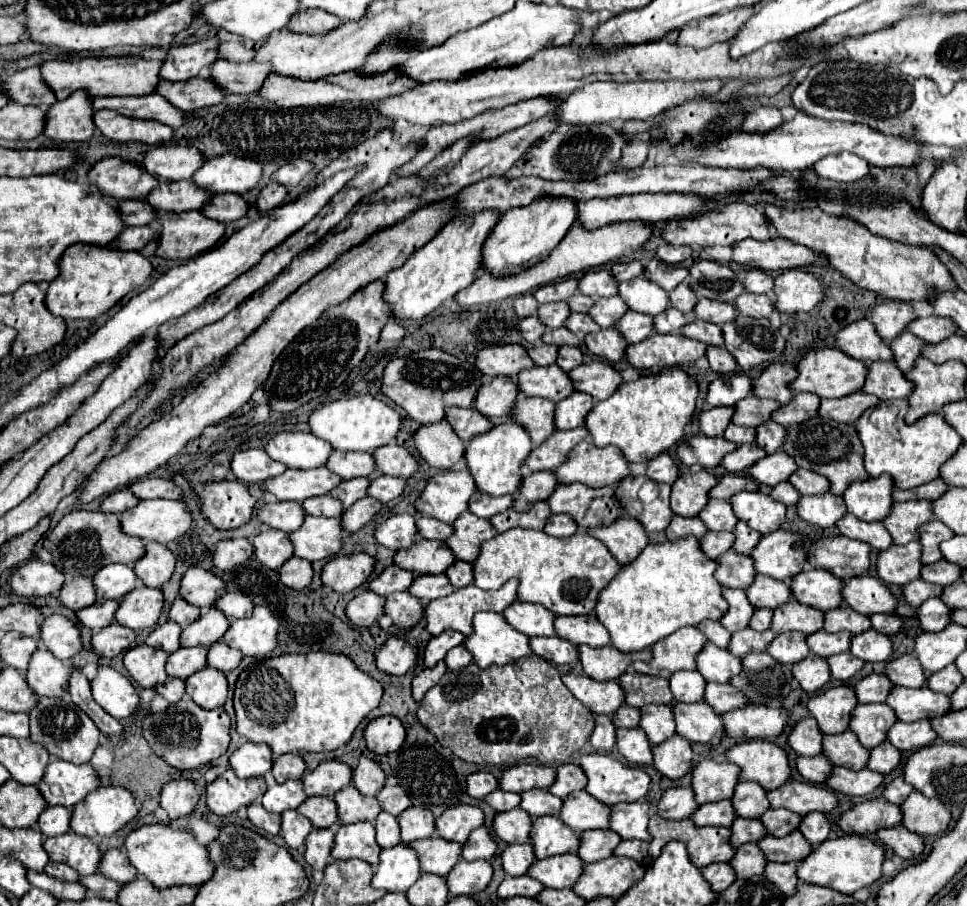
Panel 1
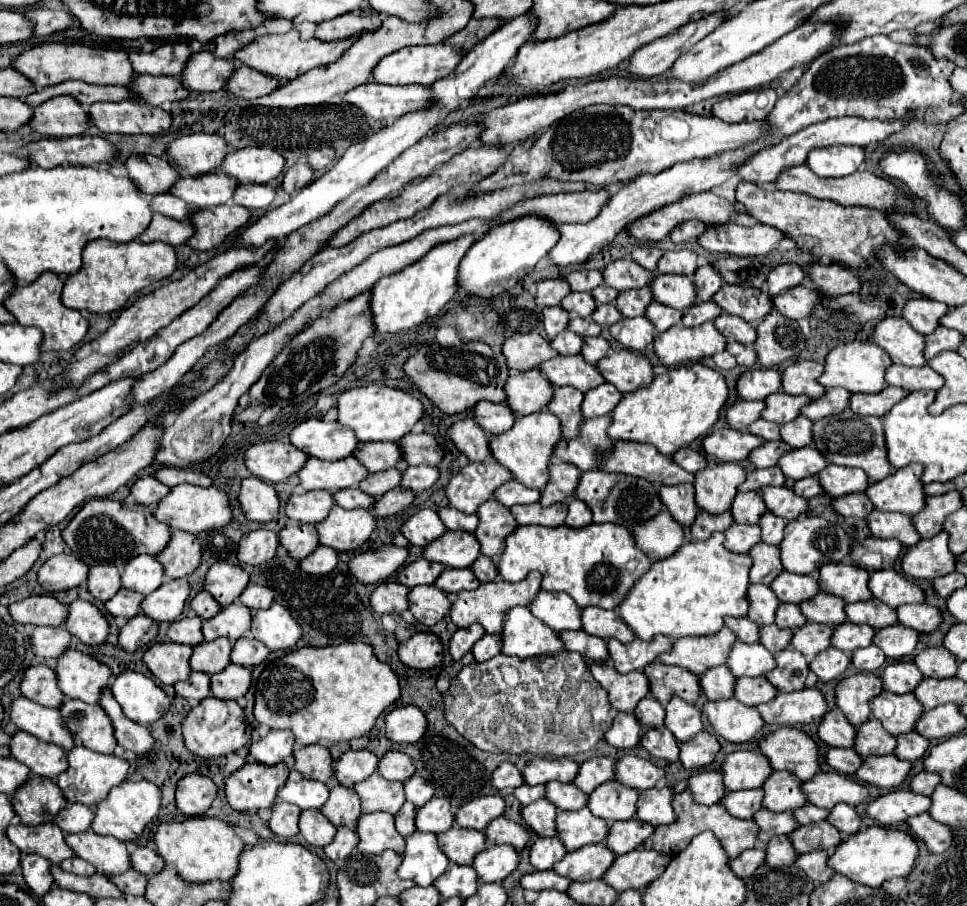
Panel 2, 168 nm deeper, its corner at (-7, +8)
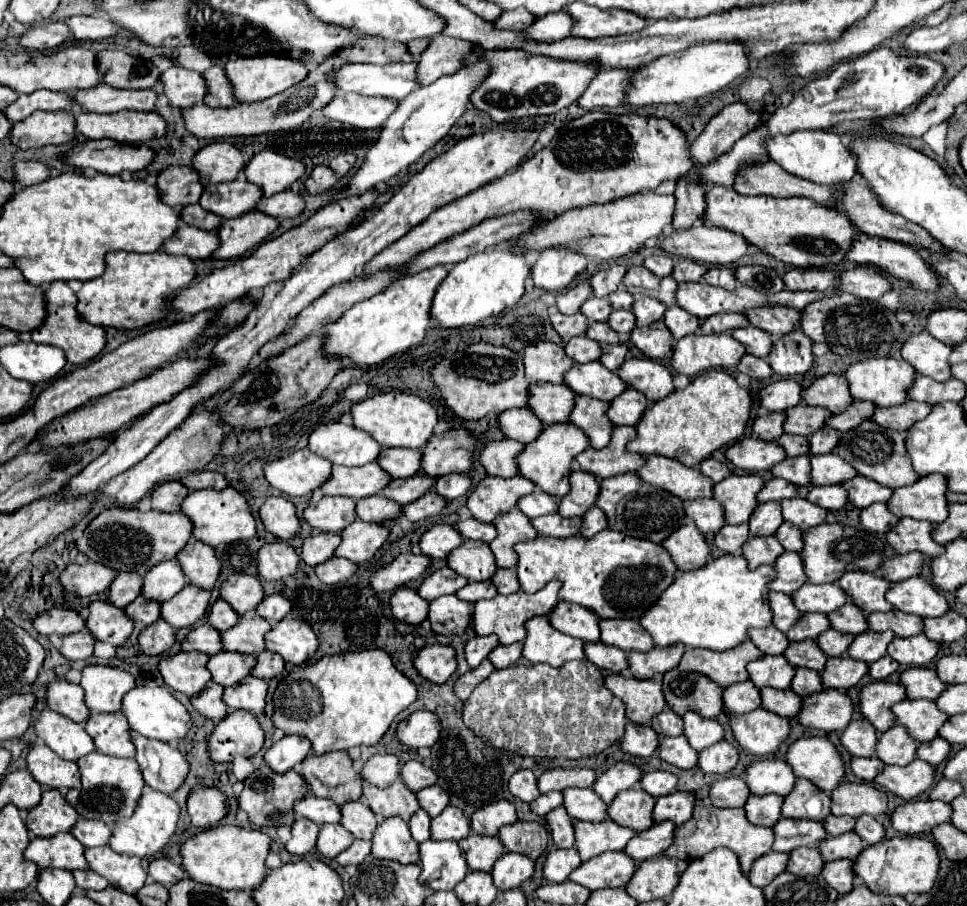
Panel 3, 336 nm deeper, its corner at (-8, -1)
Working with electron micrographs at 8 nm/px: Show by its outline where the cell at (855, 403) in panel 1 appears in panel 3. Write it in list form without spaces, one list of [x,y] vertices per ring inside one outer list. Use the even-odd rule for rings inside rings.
[[[908,399],[900,405],[892,405],[892,407],[874,407],[874,413],[872,413],[870,419],[874,423],[878,423],[880,427],[896,429],[900,433],[906,433],[906,427],[910,427],[910,423],[916,423],[918,419],[924,419],[928,413],[930,413],[928,403]]]

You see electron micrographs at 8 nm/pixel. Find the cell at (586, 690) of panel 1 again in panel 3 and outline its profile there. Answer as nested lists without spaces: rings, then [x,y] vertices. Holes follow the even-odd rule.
[[[612,673],[604,679],[604,683],[618,699],[622,699],[626,705],[626,719],[636,725],[648,725],[650,719],[658,715],[666,705],[660,679],[640,681]]]

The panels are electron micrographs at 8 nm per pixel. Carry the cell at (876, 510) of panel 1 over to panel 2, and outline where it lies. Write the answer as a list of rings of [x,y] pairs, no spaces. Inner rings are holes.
[[[909,464],[905,468],[899,468],[885,480],[871,484],[867,488],[867,496],[871,498],[877,510],[903,512],[907,516],[913,516],[921,512],[927,502],[921,474],[921,464]]]

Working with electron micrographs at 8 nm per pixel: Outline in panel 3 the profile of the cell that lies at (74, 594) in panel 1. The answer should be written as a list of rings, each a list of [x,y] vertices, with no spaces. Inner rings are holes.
[[[118,573],[108,587],[108,603],[114,607],[126,607],[140,595],[142,577],[138,573]]]

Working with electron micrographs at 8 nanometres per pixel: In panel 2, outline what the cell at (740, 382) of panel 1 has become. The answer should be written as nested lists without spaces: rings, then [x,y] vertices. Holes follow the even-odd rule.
[[[759,368],[759,370],[745,370],[737,380],[737,390],[743,400],[765,400],[769,394],[781,390],[781,374],[773,368]]]

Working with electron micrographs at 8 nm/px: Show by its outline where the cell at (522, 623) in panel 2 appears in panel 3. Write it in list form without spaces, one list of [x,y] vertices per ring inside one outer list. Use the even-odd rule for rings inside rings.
[[[534,617],[524,623],[526,637],[522,641],[522,657],[530,663],[548,663],[560,667],[572,659],[584,659],[582,641],[562,635],[550,627],[546,617]]]

